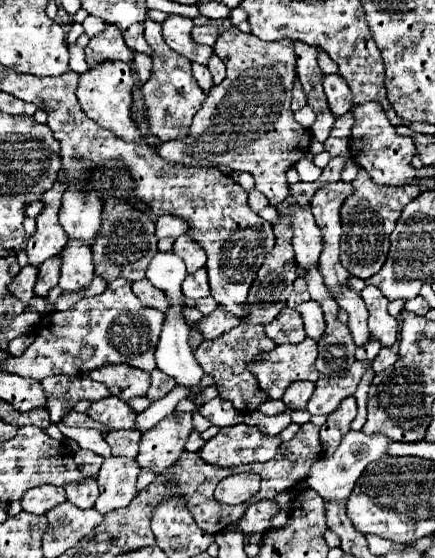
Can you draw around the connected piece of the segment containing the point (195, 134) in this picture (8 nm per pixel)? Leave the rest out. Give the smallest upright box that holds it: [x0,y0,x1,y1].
[157,25,311,207]

